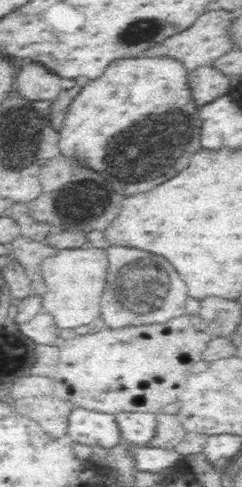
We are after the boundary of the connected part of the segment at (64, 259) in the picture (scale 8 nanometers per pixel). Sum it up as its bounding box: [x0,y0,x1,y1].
[41,246,108,328]

